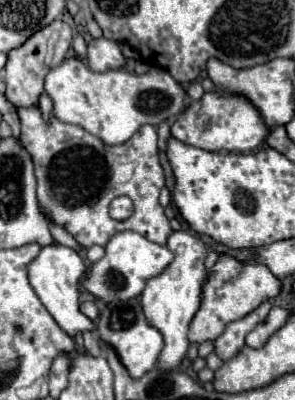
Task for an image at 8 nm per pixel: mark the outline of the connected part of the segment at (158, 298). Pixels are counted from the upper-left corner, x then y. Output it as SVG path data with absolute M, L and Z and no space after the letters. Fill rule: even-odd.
M185 230L173 232L167 240L167 248L171 252L177 252L173 262L161 274L149 278L145 284L145 290L141 294L141 306L143 306L145 318L147 318L149 326L153 326L161 332L163 342L165 342L163 350L159 354L159 362L157 362L157 368L165 370L165 372L177 370L187 354L187 348L189 348L187 330L189 330L189 322L201 302L199 294L201 294L201 286L205 282L203 260L205 260L205 252L207 252L207 246L203 244L203 240L195 238L193 234L189 234Z

